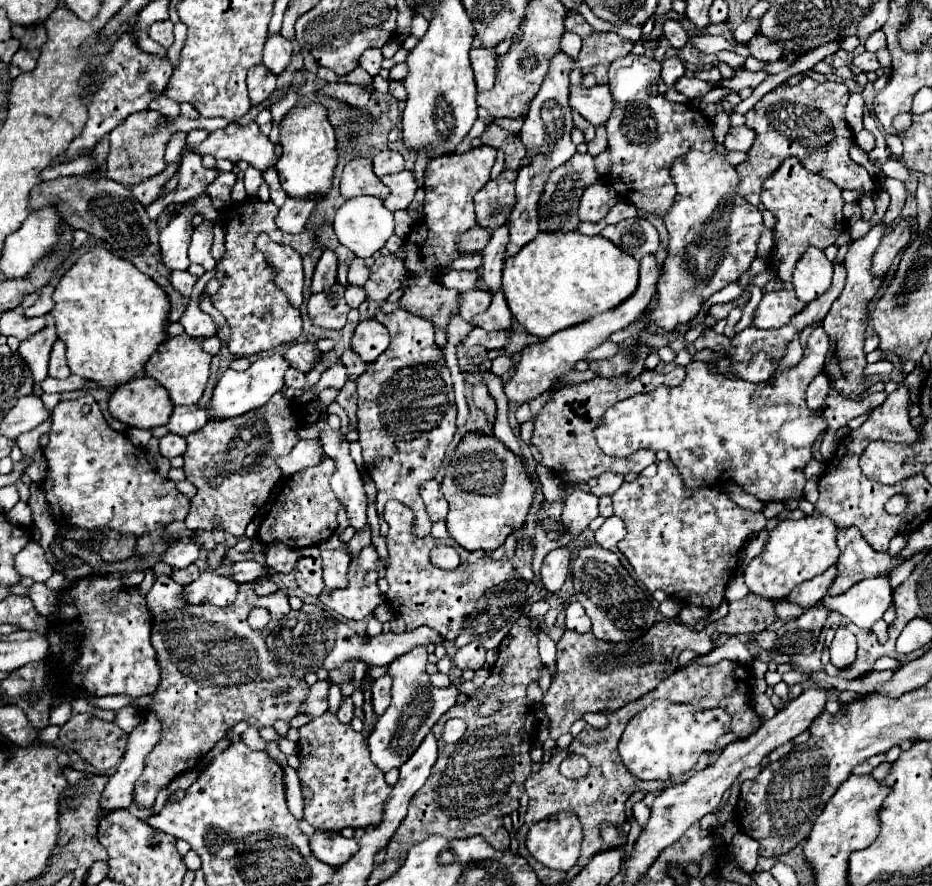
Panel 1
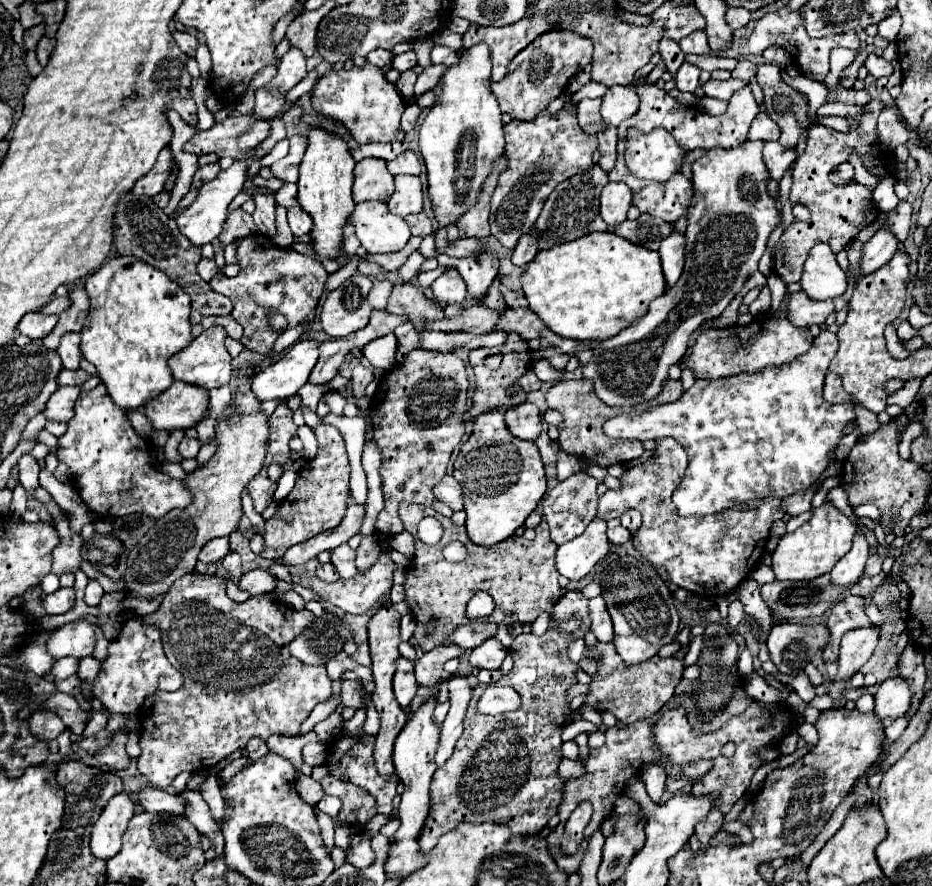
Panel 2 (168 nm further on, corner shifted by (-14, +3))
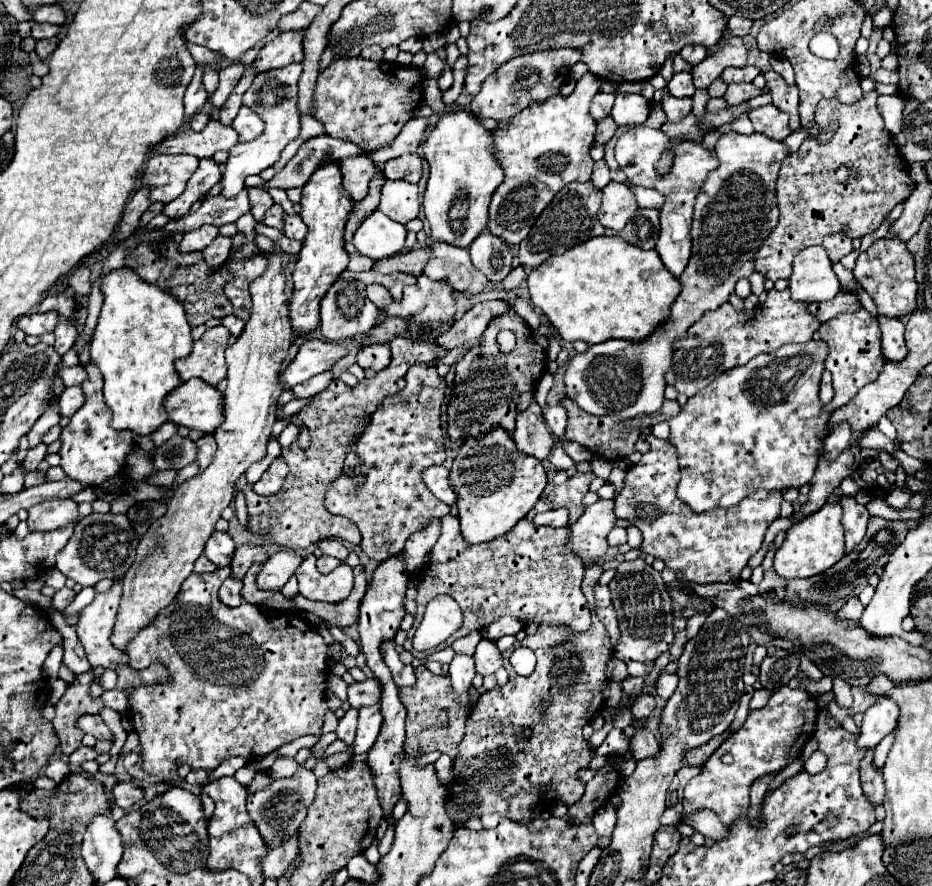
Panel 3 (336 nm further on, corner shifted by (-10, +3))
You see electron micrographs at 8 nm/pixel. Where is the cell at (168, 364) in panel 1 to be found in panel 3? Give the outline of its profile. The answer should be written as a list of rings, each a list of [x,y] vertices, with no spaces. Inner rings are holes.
[[[218,325],[214,329],[208,329],[198,341],[194,341],[192,353],[176,361],[180,379],[188,381],[192,377],[200,377],[210,385],[218,385],[228,371],[224,361],[228,337],[230,337],[230,331]]]

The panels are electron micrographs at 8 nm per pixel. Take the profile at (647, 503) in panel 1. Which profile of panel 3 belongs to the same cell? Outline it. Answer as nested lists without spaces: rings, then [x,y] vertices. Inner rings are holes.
[[[646,435],[646,441],[650,443],[650,451],[642,455],[638,465],[634,465],[624,481],[624,489],[616,495],[616,517],[628,519],[632,525],[636,525],[642,535],[642,551],[646,555],[652,555],[656,559],[662,559],[670,569],[674,571],[684,571],[686,581],[692,583],[732,583],[734,577],[740,575],[740,571],[746,567],[748,559],[760,549],[764,541],[764,533],[770,527],[770,523],[778,517],[780,513],[780,503],[782,495],[780,491],[768,491],[768,489],[758,489],[744,497],[738,505],[728,507],[728,509],[712,509],[706,511],[706,515],[694,513],[684,501],[676,497],[676,485],[680,481],[680,467],[678,467],[678,455],[676,449],[664,441],[656,439],[654,435]]]

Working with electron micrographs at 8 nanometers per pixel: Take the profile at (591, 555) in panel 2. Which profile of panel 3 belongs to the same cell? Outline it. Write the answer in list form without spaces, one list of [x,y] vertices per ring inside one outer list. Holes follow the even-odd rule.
[[[598,499],[584,511],[584,515],[574,525],[570,525],[568,547],[586,563],[594,563],[596,559],[604,557],[608,549],[606,537],[614,525],[614,501]]]

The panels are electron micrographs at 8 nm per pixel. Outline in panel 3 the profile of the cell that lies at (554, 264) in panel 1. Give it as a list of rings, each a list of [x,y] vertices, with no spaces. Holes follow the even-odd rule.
[[[594,237],[564,255],[550,257],[546,265],[532,269],[528,275],[530,299],[542,313],[550,319],[552,327],[560,333],[560,337],[568,343],[582,339],[588,345],[602,343],[606,339],[626,339],[626,341],[644,341],[650,337],[656,327],[660,327],[670,317],[670,305],[678,297],[682,285],[680,281],[664,269],[660,255],[652,251],[644,251],[636,245],[630,245],[622,237]]]

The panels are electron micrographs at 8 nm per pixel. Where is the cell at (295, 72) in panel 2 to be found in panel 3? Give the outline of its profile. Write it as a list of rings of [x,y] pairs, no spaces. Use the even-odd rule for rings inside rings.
[[[294,63],[284,69],[272,69],[270,73],[262,73],[254,77],[250,89],[244,93],[244,105],[254,109],[264,121],[264,133],[250,143],[238,143],[230,149],[230,159],[226,163],[226,171],[222,175],[222,193],[224,197],[234,197],[244,189],[244,179],[248,175],[258,175],[264,169],[272,167],[278,159],[282,149],[300,135],[300,119],[296,109],[298,97],[298,79],[302,75],[302,65]]]

